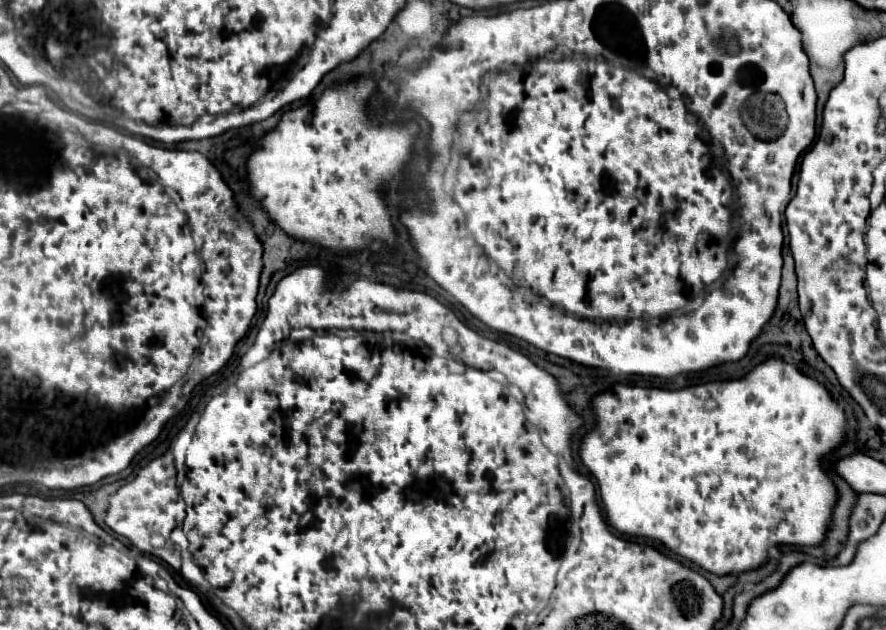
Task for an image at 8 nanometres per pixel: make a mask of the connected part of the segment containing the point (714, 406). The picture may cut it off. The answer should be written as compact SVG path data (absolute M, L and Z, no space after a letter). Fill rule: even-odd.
M771 358L741 380L709 382L709 384L699 384L683 390L657 390L657 388L639 388L639 386L633 388L633 386L619 384L615 386L615 392L599 394L593 400L593 412L597 416L597 426L583 438L579 454L583 464L597 478L597 484L601 488L601 500L607 510L607 518L611 526L615 526L619 532L629 536L655 538L663 542L669 550L679 552L683 558L695 562L697 566L717 576L725 576L731 572L745 572L761 566L767 560L767 550L771 546L777 546L777 544L813 546L825 538L825 532L831 520L831 510L837 500L837 490L833 482L827 478L827 474L821 470L819 458L827 454L833 446L839 446L843 442L845 414L843 414L843 408L831 400L829 392L819 382L803 376L799 370L785 364L783 360Z

